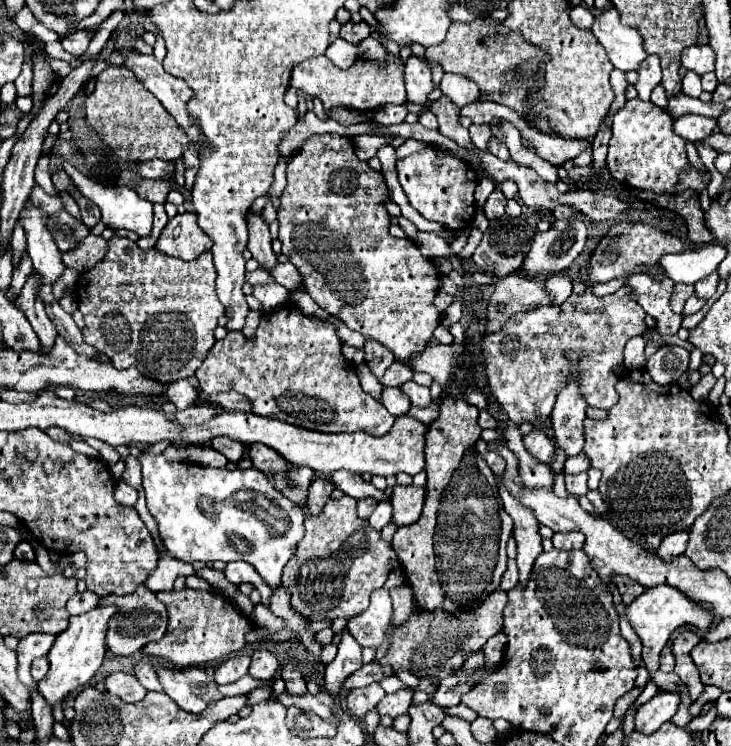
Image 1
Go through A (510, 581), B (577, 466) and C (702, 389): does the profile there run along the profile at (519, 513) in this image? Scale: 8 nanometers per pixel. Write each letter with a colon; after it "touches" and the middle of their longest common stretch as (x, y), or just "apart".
A: touches (518, 571)
B: apart
C: apart

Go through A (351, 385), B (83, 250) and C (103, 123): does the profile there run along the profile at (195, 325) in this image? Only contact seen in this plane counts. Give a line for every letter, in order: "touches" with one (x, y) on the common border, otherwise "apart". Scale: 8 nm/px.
A: touches (205, 358)
B: touches (99, 260)
C: apart

